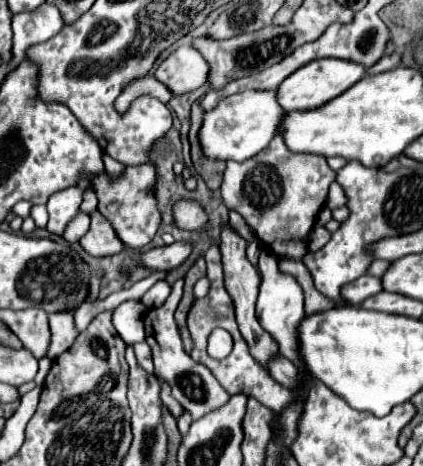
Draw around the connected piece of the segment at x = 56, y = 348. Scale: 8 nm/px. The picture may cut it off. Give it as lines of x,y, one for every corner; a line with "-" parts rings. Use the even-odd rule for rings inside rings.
50,315
50,331
52,331
52,347
48,349
48,357
56,359
60,353
72,347
78,331
74,329
72,315

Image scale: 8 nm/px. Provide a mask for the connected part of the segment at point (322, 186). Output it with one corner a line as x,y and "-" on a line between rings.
278,133
270,145
252,159
244,163
228,161
220,193
226,207
238,211
254,229
256,237
278,257
302,259
308,251
308,233
312,231
316,215
326,201
328,187
334,181
336,171
330,169
326,157
292,153

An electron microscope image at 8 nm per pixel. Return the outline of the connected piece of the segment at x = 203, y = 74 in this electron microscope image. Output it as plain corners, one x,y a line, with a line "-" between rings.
182,45
160,63
156,79
162,81
174,95
184,95
206,83
208,69
210,67
198,49

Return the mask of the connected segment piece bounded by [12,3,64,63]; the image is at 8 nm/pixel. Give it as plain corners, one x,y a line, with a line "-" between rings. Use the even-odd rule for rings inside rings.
44,3
36,11
26,11
26,13
16,13
12,17
12,33
14,33
14,61
20,63
20,59
26,55
26,49
38,43
48,41
54,37
60,29
64,27
60,11

